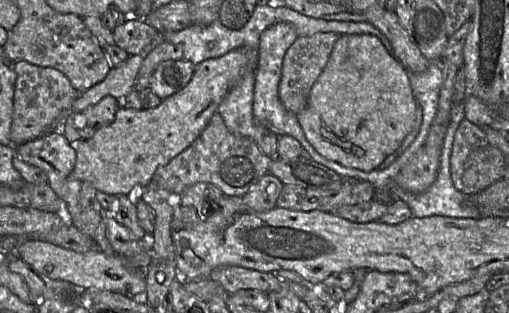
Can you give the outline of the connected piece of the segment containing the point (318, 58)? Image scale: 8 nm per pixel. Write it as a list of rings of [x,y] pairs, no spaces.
[[[333,32],[316,33],[311,36],[298,37],[288,48],[283,58],[279,83],[279,98],[288,111],[297,115],[306,107],[310,90],[323,72],[339,37],[339,34]]]

